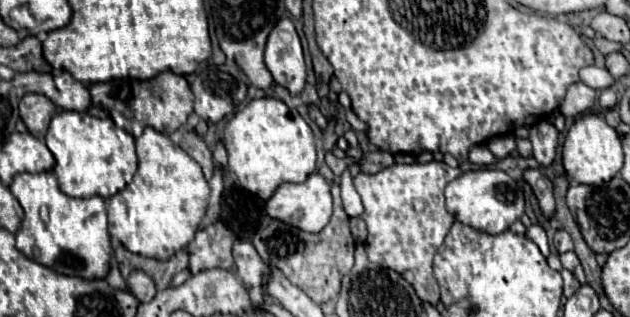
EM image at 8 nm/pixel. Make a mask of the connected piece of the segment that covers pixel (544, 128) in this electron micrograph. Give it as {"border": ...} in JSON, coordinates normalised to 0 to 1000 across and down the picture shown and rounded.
{"border":[[[856,379],[840,404],[840,442],[846,454],[846,492],[856,517],[871,524],[881,498],[884,404],[871,379]]]}

